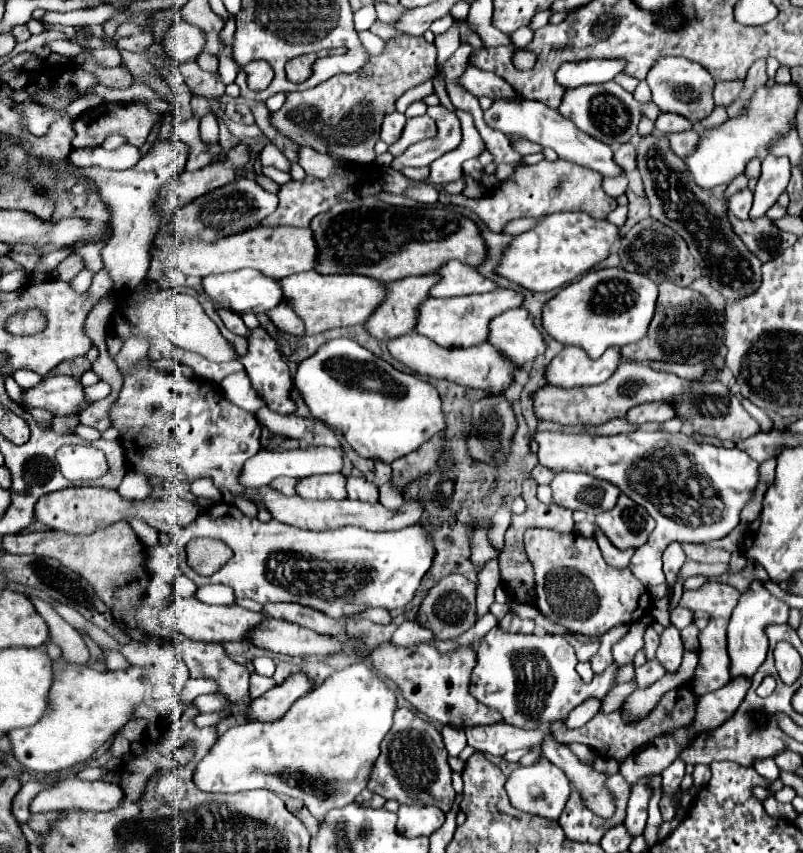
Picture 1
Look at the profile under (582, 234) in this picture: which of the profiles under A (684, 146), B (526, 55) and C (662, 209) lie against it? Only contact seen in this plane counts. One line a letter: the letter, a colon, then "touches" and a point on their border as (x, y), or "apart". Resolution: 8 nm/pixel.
A: apart
B: apart
C: apart

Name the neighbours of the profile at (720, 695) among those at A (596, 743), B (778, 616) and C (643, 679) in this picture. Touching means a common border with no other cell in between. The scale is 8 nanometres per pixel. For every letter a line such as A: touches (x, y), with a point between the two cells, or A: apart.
A: touches (696, 712)
B: touches (742, 674)
C: apart

